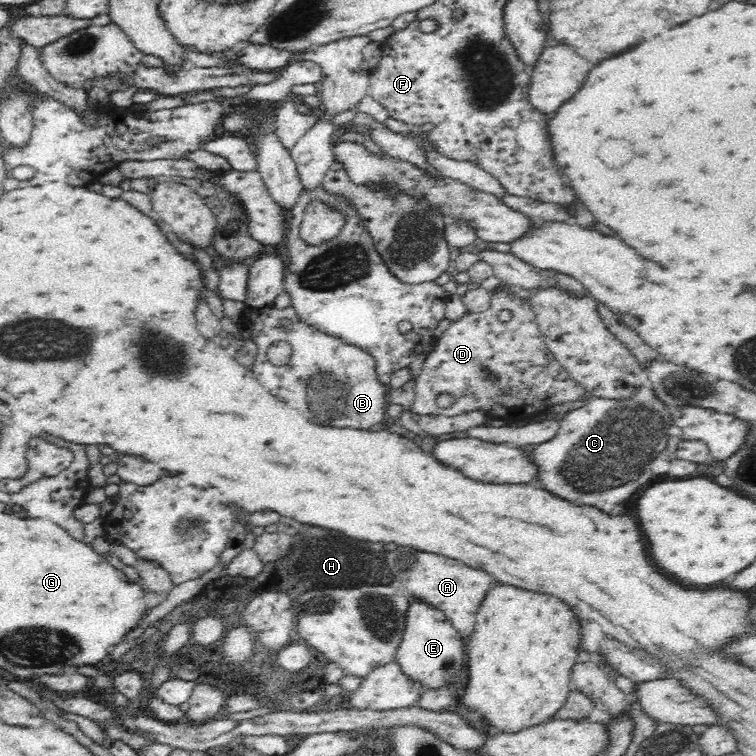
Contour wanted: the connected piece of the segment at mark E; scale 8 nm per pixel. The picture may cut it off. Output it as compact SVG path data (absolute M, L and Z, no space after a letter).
M410 596L404 634L396 658L404 673L413 680L422 682L425 689L438 688L444 684L452 684L456 674L464 676L466 662L462 660L466 660L465 640L454 630L446 613L421 597Z

